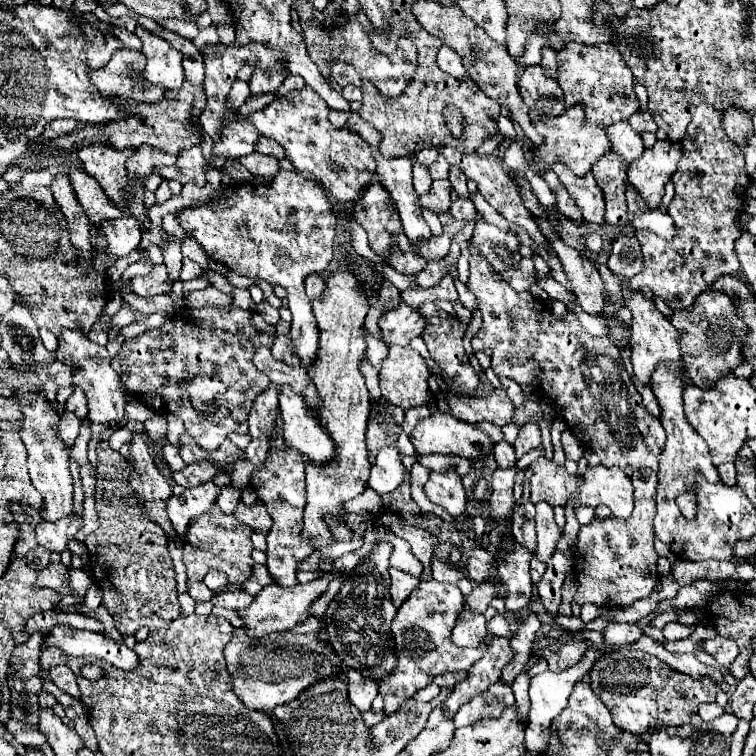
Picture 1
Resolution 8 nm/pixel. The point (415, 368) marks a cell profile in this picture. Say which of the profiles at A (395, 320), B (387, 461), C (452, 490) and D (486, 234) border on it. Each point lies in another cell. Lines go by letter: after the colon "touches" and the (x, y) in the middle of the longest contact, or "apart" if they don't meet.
A: touches (399, 345)
B: apart
C: apart
D: apart

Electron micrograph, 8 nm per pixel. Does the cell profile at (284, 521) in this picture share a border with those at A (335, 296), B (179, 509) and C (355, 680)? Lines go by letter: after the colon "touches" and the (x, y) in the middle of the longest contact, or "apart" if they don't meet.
A: touches (305, 506)
B: apart
C: apart

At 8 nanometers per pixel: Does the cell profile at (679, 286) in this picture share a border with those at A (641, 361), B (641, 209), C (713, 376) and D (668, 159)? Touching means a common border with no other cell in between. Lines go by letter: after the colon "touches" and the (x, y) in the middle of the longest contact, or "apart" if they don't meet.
A: touches (630, 287)
B: touches (660, 235)
C: touches (692, 303)
D: touches (678, 161)

